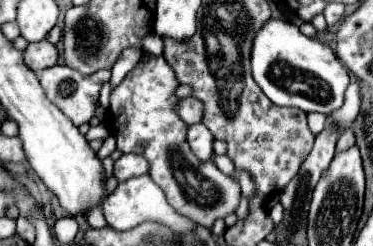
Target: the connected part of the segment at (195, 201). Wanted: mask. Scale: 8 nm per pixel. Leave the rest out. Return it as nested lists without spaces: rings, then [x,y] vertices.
[[[147,57],[145,63],[137,65],[131,73],[127,73],[127,77],[123,79],[123,83],[111,91],[111,107],[109,107],[109,125],[113,129],[113,135],[117,139],[117,149],[121,153],[137,153],[141,157],[145,157],[149,161],[149,175],[151,179],[165,191],[169,205],[185,217],[193,220],[202,226],[212,226],[217,217],[225,217],[229,213],[235,211],[235,207],[239,205],[239,197],[241,197],[241,187],[239,183],[221,173],[211,161],[199,161],[185,139],[185,129],[187,125],[179,119],[179,115],[173,111],[175,101],[179,101],[175,97],[175,89],[179,87],[179,83],[175,81],[175,75],[171,71],[171,67],[167,65],[167,61],[163,57]]]

